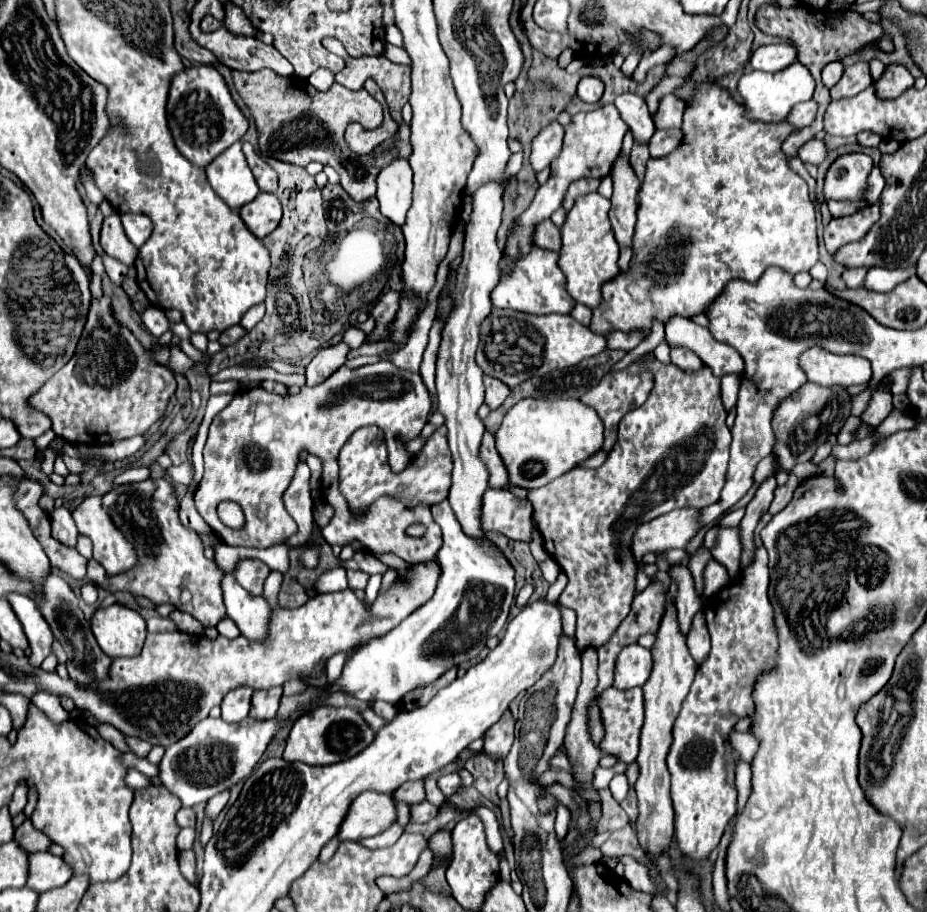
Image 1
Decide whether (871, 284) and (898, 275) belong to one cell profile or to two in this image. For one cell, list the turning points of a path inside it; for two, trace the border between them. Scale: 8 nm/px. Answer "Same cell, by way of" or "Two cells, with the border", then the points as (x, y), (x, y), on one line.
Same cell, by way of (883, 278)

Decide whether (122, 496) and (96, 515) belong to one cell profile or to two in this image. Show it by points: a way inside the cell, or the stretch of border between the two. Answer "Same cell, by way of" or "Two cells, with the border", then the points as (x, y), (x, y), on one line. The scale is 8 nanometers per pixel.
Two cells, with the border (102, 497), (104, 510), (107, 510), (107, 513), (111, 516), (115, 527), (118, 527), (119, 531), (122, 531), (127, 536), (127, 539), (131, 539)

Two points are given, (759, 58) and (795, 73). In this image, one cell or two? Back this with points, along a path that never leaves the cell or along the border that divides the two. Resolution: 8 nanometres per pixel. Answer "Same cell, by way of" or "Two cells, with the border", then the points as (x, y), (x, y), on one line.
Two cells, with the border (754, 70), (774, 73), (782, 70), (782, 68), (787, 68), (798, 60)

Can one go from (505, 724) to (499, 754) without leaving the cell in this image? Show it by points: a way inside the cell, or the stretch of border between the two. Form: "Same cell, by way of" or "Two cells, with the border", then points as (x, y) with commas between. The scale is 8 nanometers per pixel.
Same cell, by way of (499, 740)

